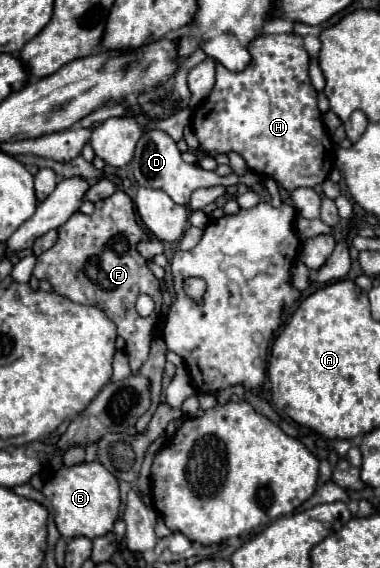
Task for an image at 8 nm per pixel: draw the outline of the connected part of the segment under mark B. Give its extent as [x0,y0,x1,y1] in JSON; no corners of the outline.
[43,462,119,538]

